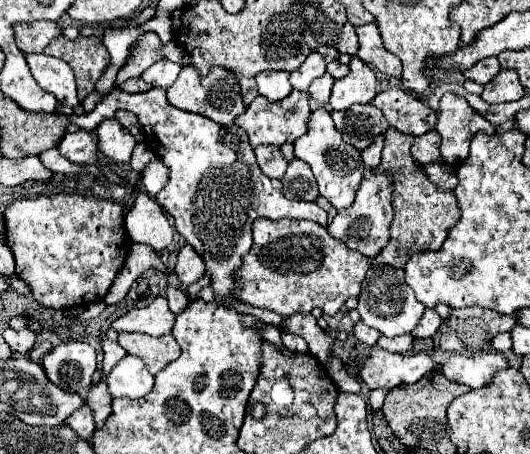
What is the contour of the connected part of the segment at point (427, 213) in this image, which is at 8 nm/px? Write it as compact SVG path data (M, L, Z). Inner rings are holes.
M393 127L387 129L385 147L383 147L383 161L375 171L391 171L393 173L393 181L395 181L393 211L395 211L395 217L391 223L391 241L375 257L375 263L403 267L411 259L411 255L415 255L419 251L437 251L441 247L441 241L445 241L449 227L459 219L459 209L457 209L457 201L455 201L453 193L437 189L419 171L419 165L413 161L411 153L409 153L411 145L413 145L413 135L395 131ZM441 215L443 215L443 227L441 227Z

